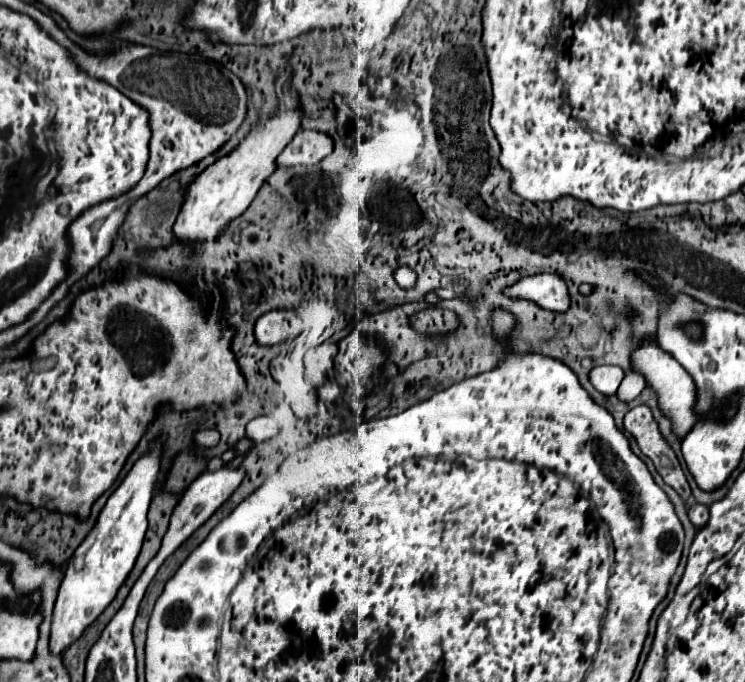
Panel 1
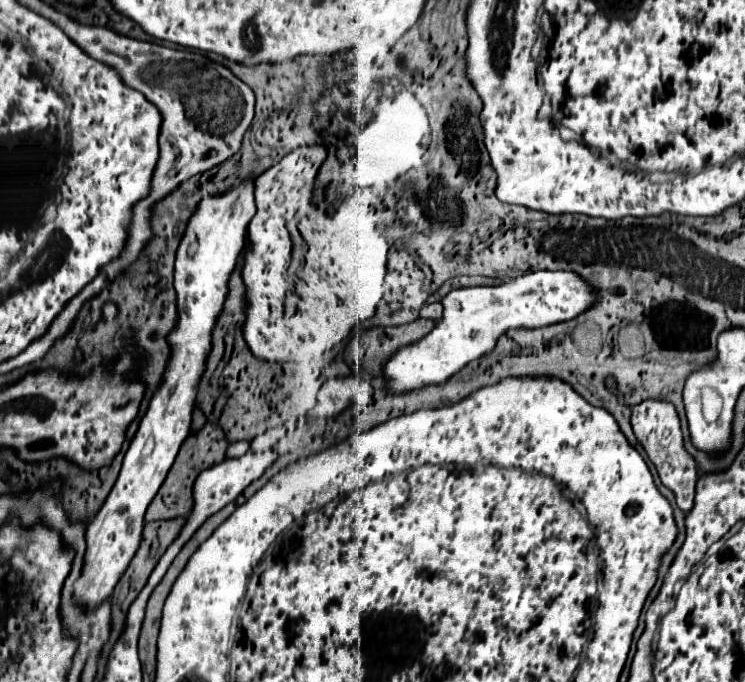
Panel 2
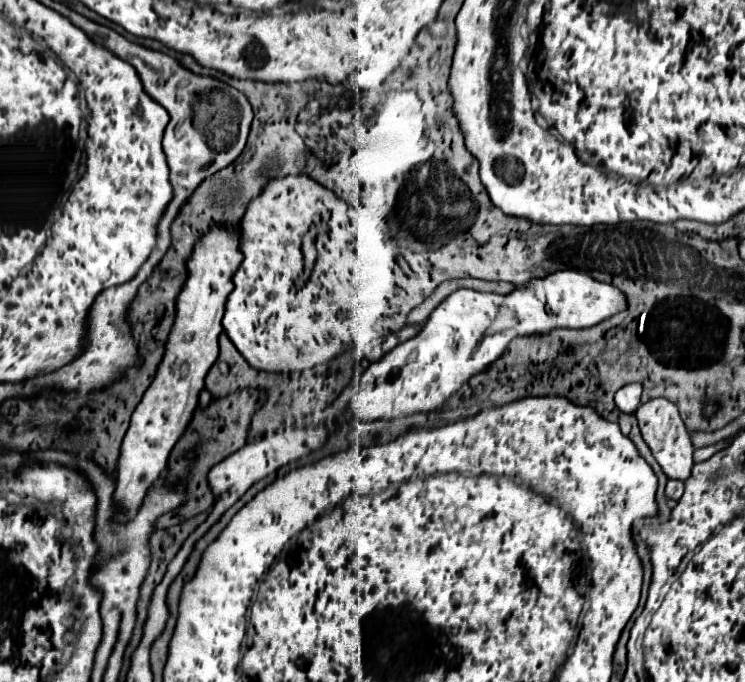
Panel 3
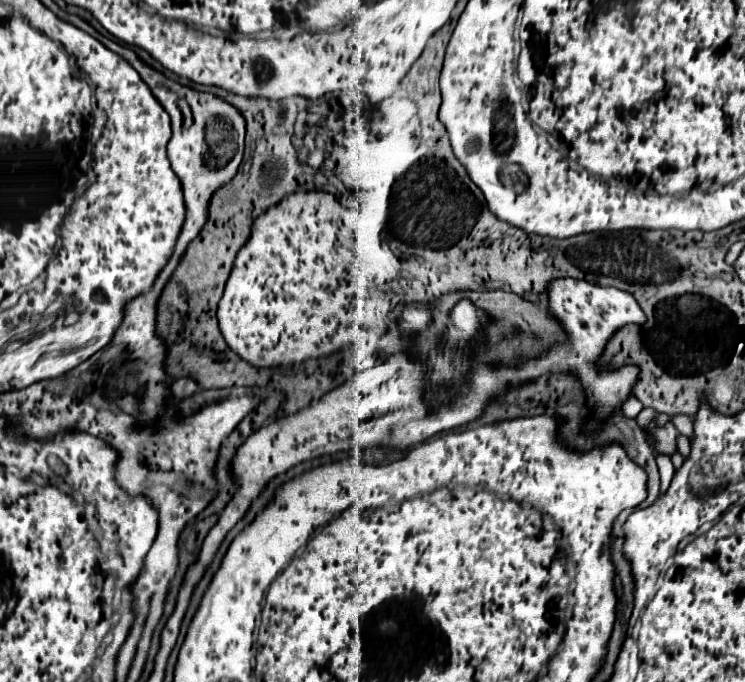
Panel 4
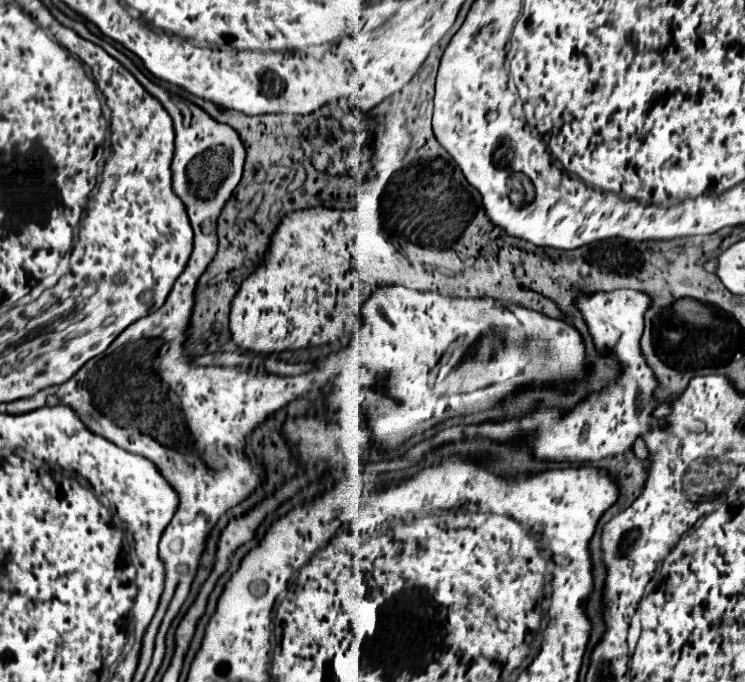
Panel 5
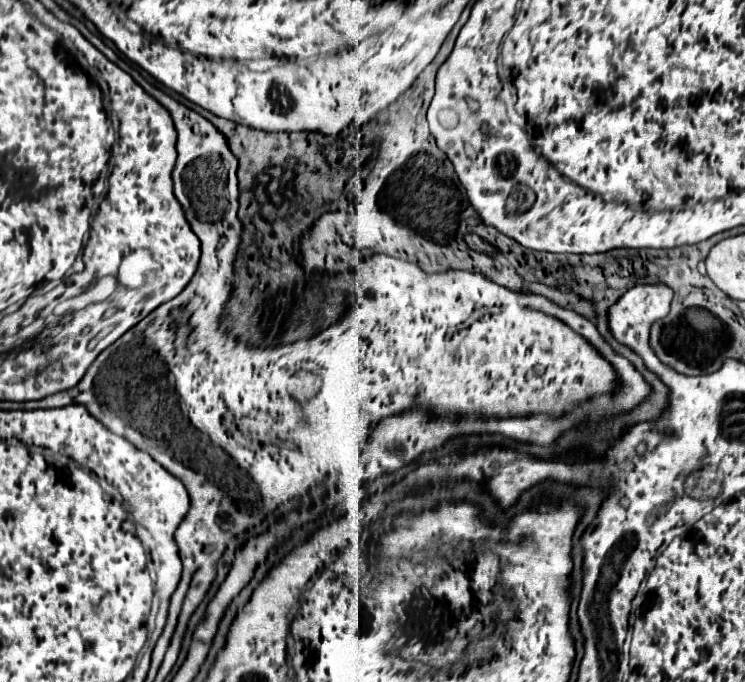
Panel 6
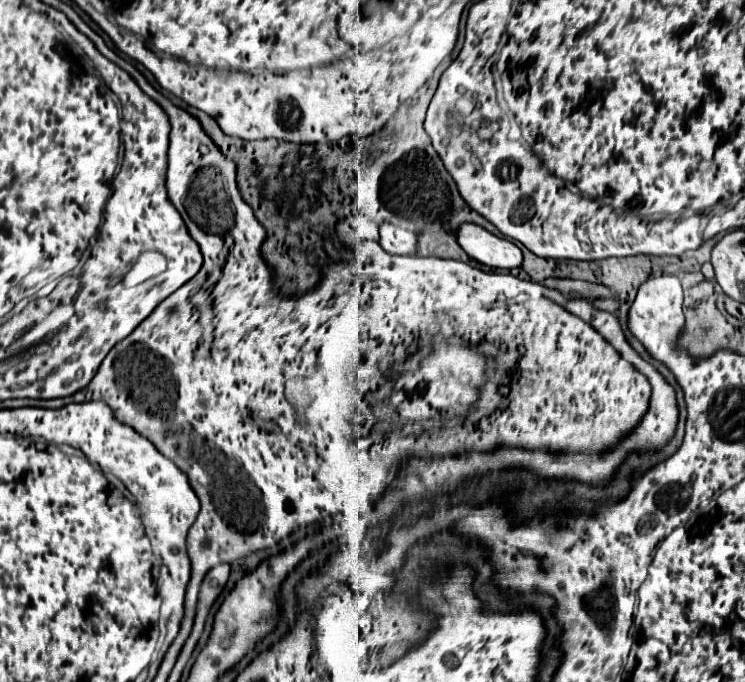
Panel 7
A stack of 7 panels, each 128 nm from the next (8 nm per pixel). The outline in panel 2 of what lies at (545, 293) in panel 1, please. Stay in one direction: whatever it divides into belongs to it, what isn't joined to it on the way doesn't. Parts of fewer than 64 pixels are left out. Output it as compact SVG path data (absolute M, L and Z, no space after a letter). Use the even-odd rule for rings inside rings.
M530 272L526 276L514 278L510 282L504 282L500 286L474 286L474 288L458 288L452 290L442 298L442 318L436 322L434 330L422 336L420 340L400 346L394 356L384 364L380 378L386 380L384 394L406 394L412 390L420 390L426 386L444 384L444 380L452 378L464 364L478 360L480 356L488 356L492 348L496 346L496 340L508 330L508 328L544 328L548 324L556 324L558 320L572 320L580 314L584 314L592 304L596 304L598 292L592 288L582 276L576 276L576 272Z

